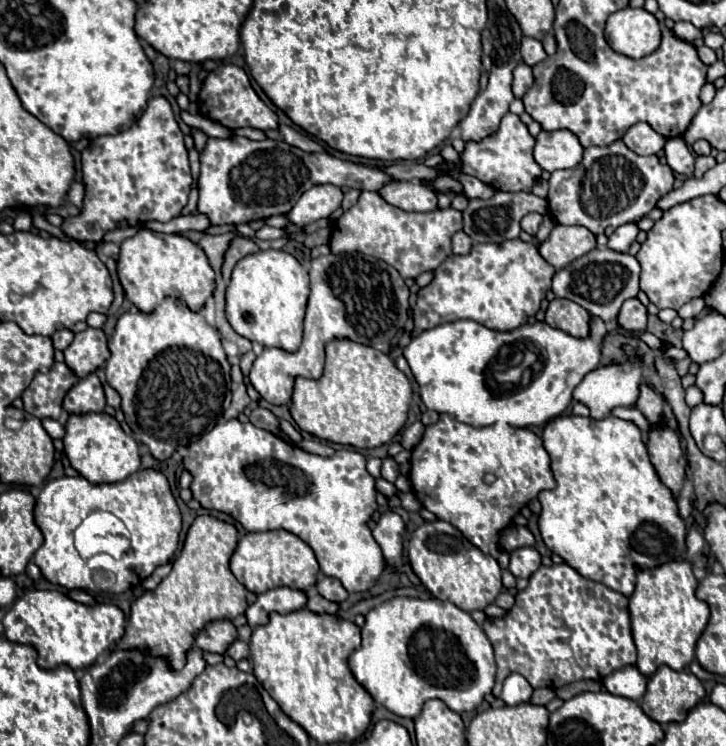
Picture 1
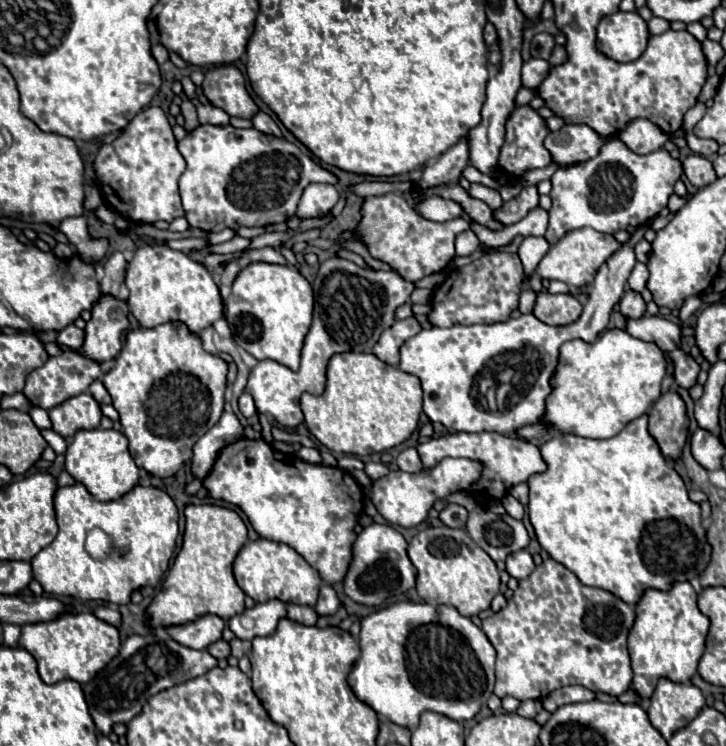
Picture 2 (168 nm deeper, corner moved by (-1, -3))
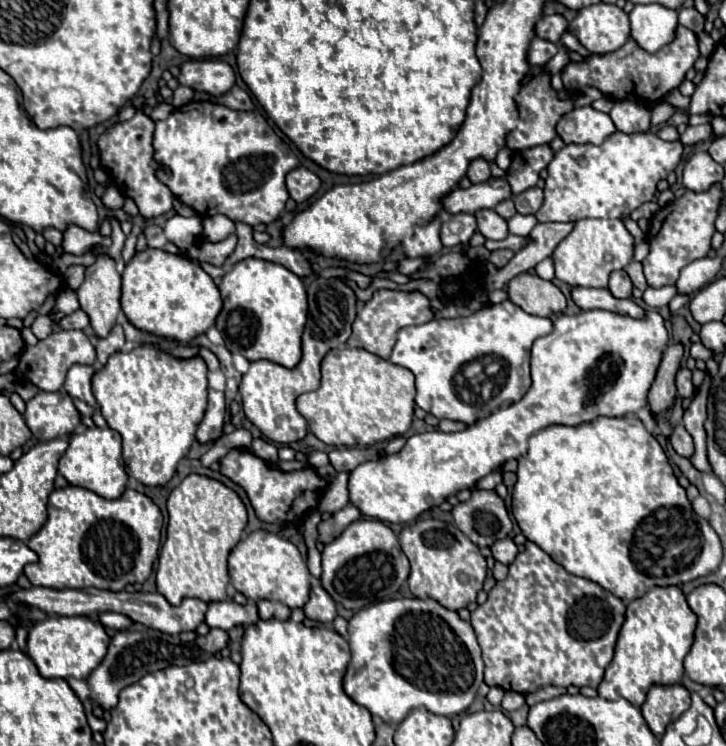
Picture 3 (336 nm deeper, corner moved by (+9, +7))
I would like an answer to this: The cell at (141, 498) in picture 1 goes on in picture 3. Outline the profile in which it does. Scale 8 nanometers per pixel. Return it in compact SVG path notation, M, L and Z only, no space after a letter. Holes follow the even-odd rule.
M66 486L62 490L54 490L48 498L48 520L46 524L28 540L28 546L38 554L40 562L28 564L24 574L32 582L32 586L44 588L100 588L118 592L124 590L128 584L144 582L158 558L160 548L160 530L162 530L162 512L160 508L144 494L134 492L130 488L116 500L106 500L86 488Z

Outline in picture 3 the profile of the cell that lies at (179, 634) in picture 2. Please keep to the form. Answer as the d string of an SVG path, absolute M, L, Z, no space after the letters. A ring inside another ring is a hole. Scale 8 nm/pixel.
M30 588L30 590L18 590L12 594L14 602L28 604L30 608L44 610L46 614L56 616L88 616L88 614L100 614L100 612L120 612L132 618L134 622L140 622L148 628L166 632L166 634L180 634L194 630L200 622L204 622L204 614L208 610L208 604L198 598L184 598L178 606L172 606L160 592L108 592L98 588L82 588L82 590L52 590L52 588Z

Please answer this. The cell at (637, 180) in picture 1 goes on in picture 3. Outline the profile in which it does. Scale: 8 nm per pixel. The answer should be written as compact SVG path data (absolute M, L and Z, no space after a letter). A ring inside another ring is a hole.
M614 132L606 138L604 144L568 144L560 152L556 152L554 160L548 164L548 178L544 186L544 204L536 212L538 222L576 222L582 218L620 218L632 214L640 204L650 202L656 194L656 186L660 180L666 180L668 174L680 164L684 146L680 140L666 142L658 138L654 132L642 134L622 134Z

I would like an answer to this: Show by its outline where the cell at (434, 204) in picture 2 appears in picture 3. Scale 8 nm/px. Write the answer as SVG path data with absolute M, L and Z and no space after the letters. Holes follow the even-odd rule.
M490 178L488 182L470 186L466 190L462 188L454 190L444 198L444 208L450 214L458 214L458 212L474 214L484 208L494 208L498 202L508 198L512 198L512 194L506 178Z

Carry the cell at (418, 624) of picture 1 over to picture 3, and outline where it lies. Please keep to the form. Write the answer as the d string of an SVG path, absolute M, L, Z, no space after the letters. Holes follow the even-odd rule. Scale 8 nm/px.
M404 598L384 600L362 608L350 620L352 622L348 622L348 640L352 632L352 660L344 676L344 692L356 704L382 718L386 724L400 724L414 708L428 710L438 716L454 716L464 712L474 702L476 690L484 680L484 662L474 628L456 612L444 608L432 598Z

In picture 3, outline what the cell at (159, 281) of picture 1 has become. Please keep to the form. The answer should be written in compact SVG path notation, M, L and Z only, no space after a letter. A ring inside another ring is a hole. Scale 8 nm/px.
M148 248L136 252L122 272L122 310L138 330L188 344L214 326L222 298L214 280L198 264L178 254Z

